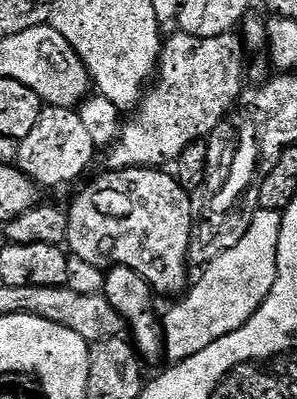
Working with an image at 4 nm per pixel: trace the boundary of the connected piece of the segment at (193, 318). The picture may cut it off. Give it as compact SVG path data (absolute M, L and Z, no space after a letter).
M247 232L233 249L202 268L203 276L178 300L168 315L162 316L163 346L172 364L185 361L201 349L213 345L221 337L241 329L255 316L255 310L269 297L277 277L275 235L255 235Z

